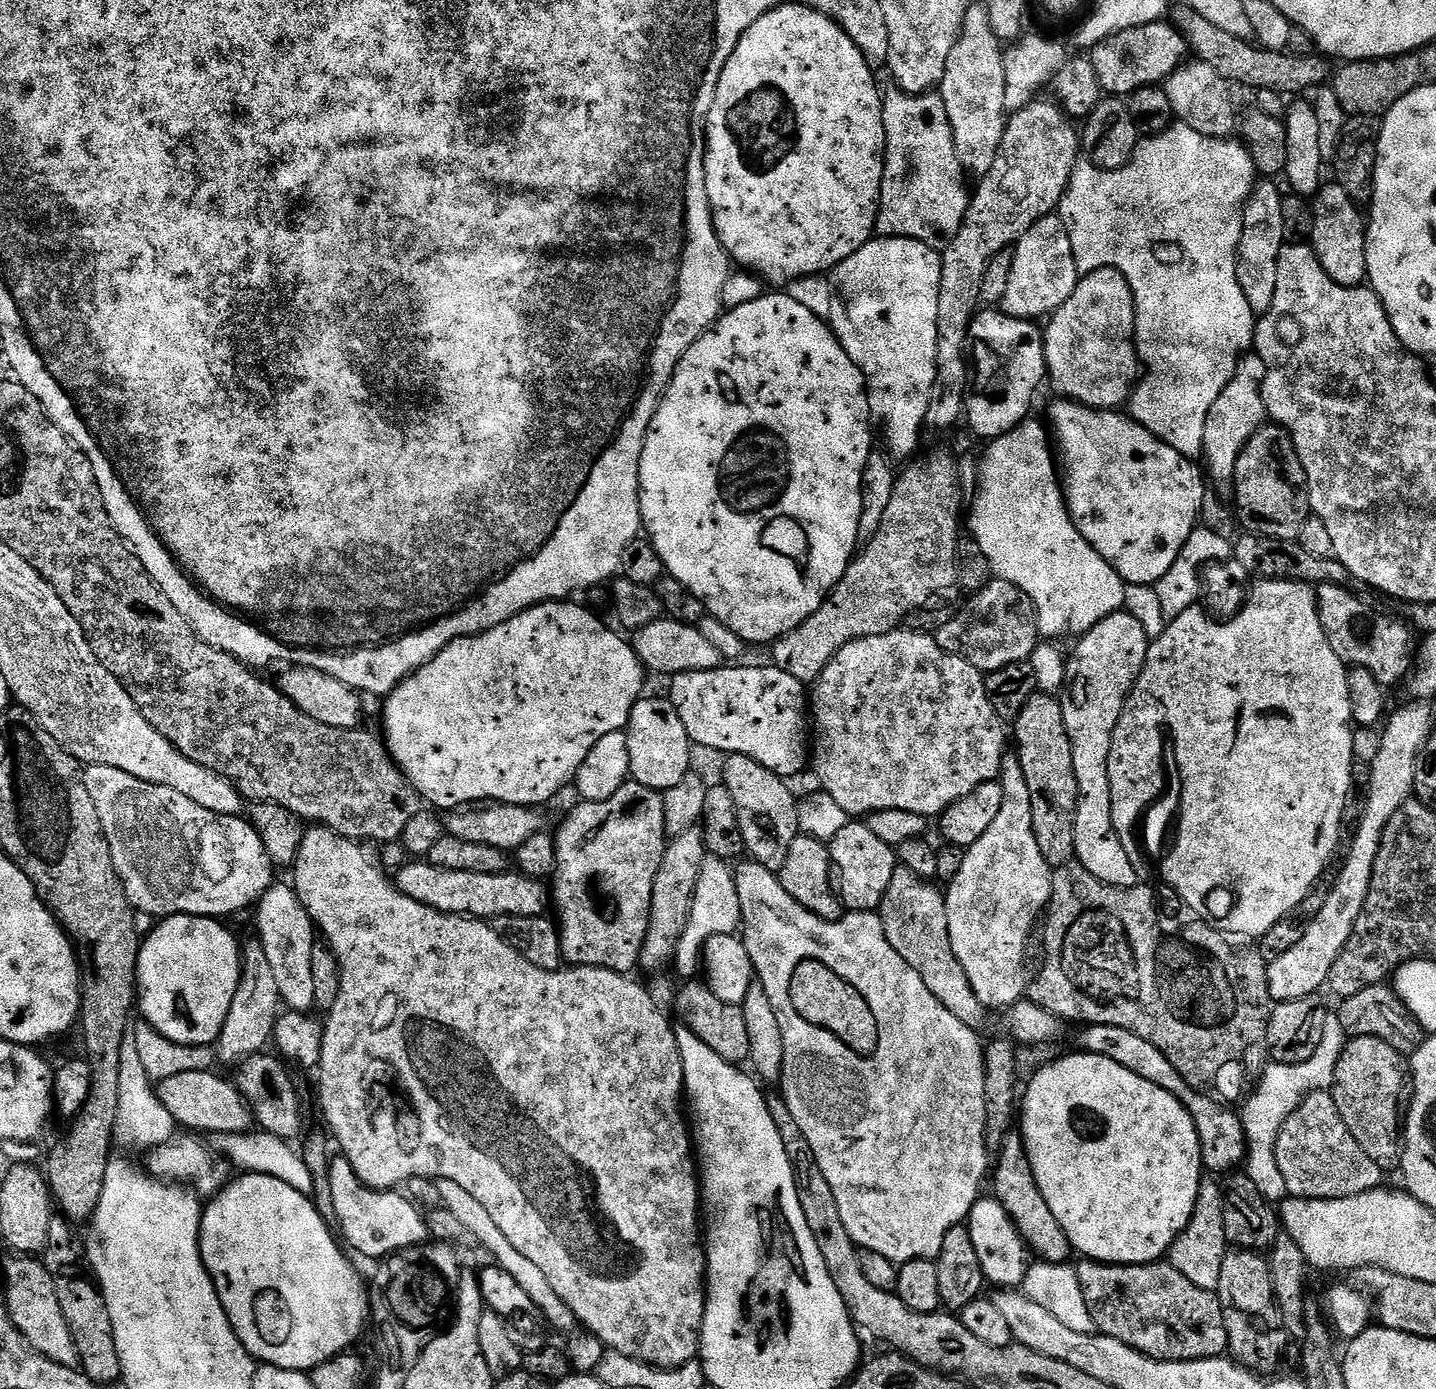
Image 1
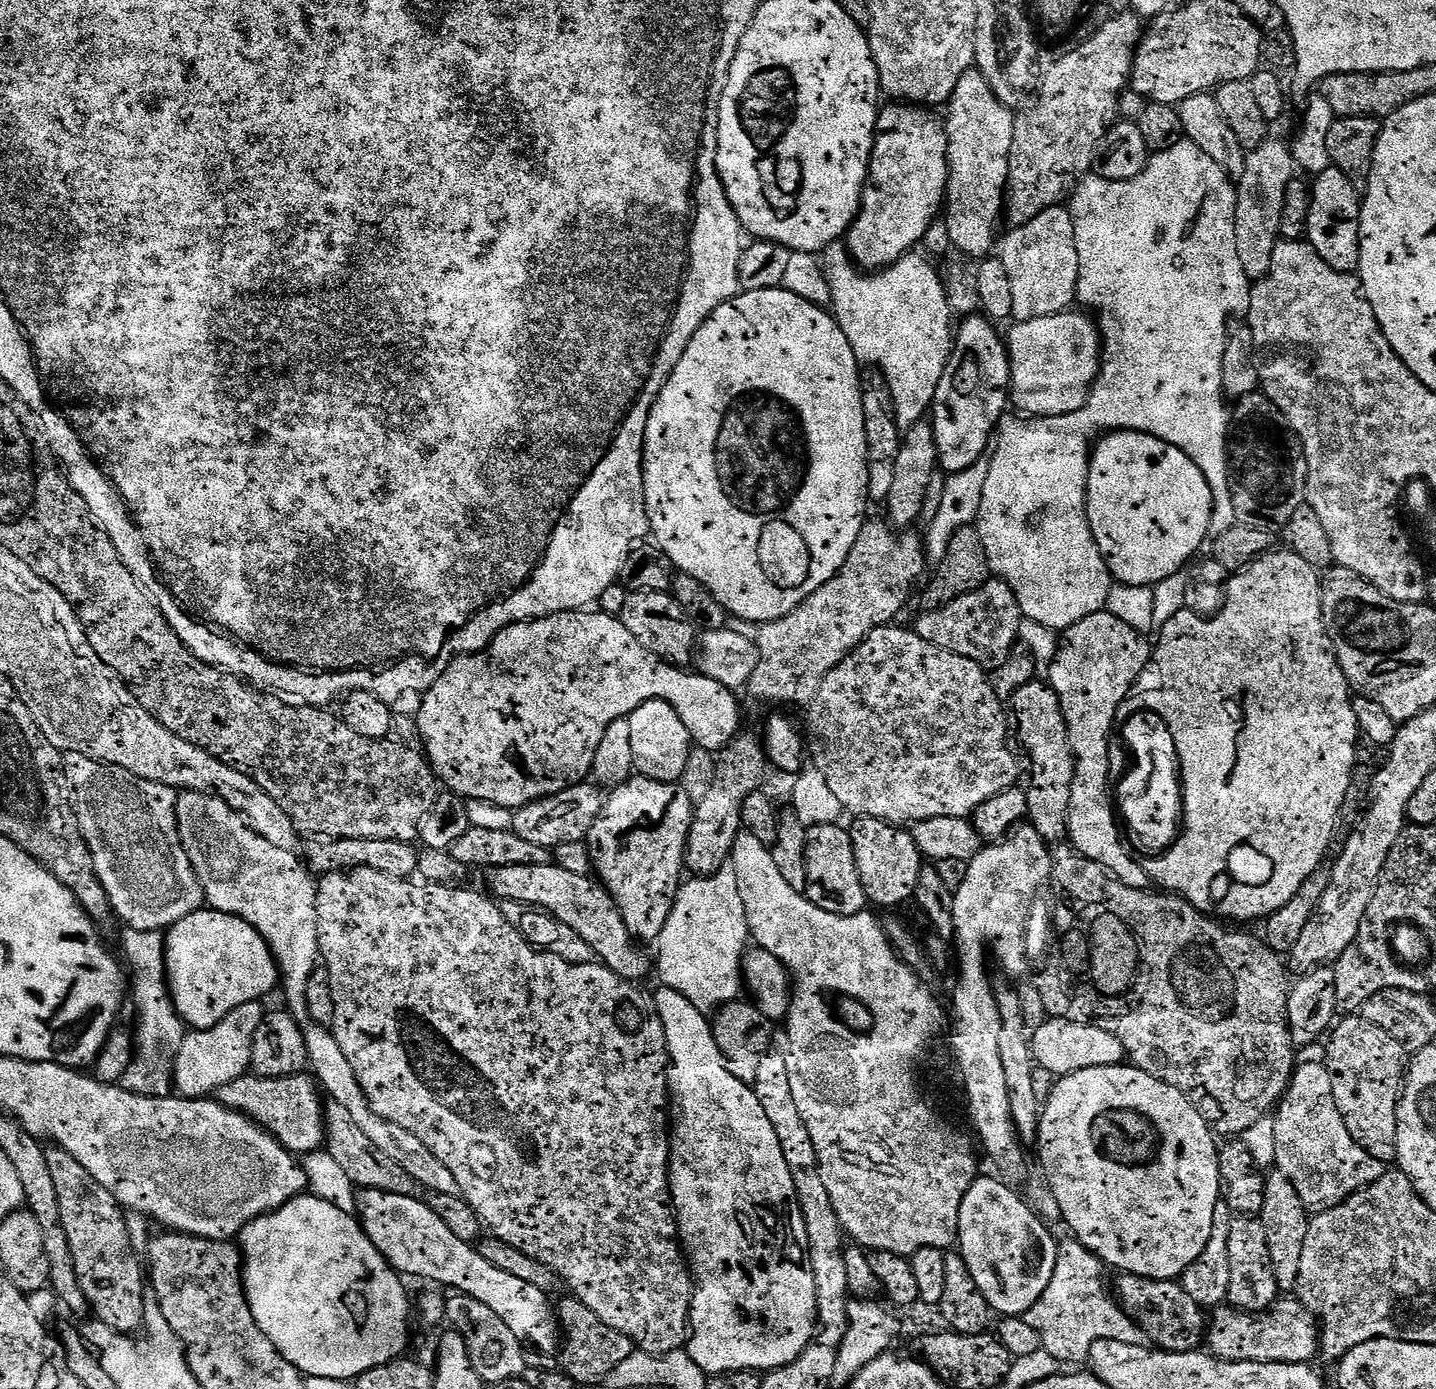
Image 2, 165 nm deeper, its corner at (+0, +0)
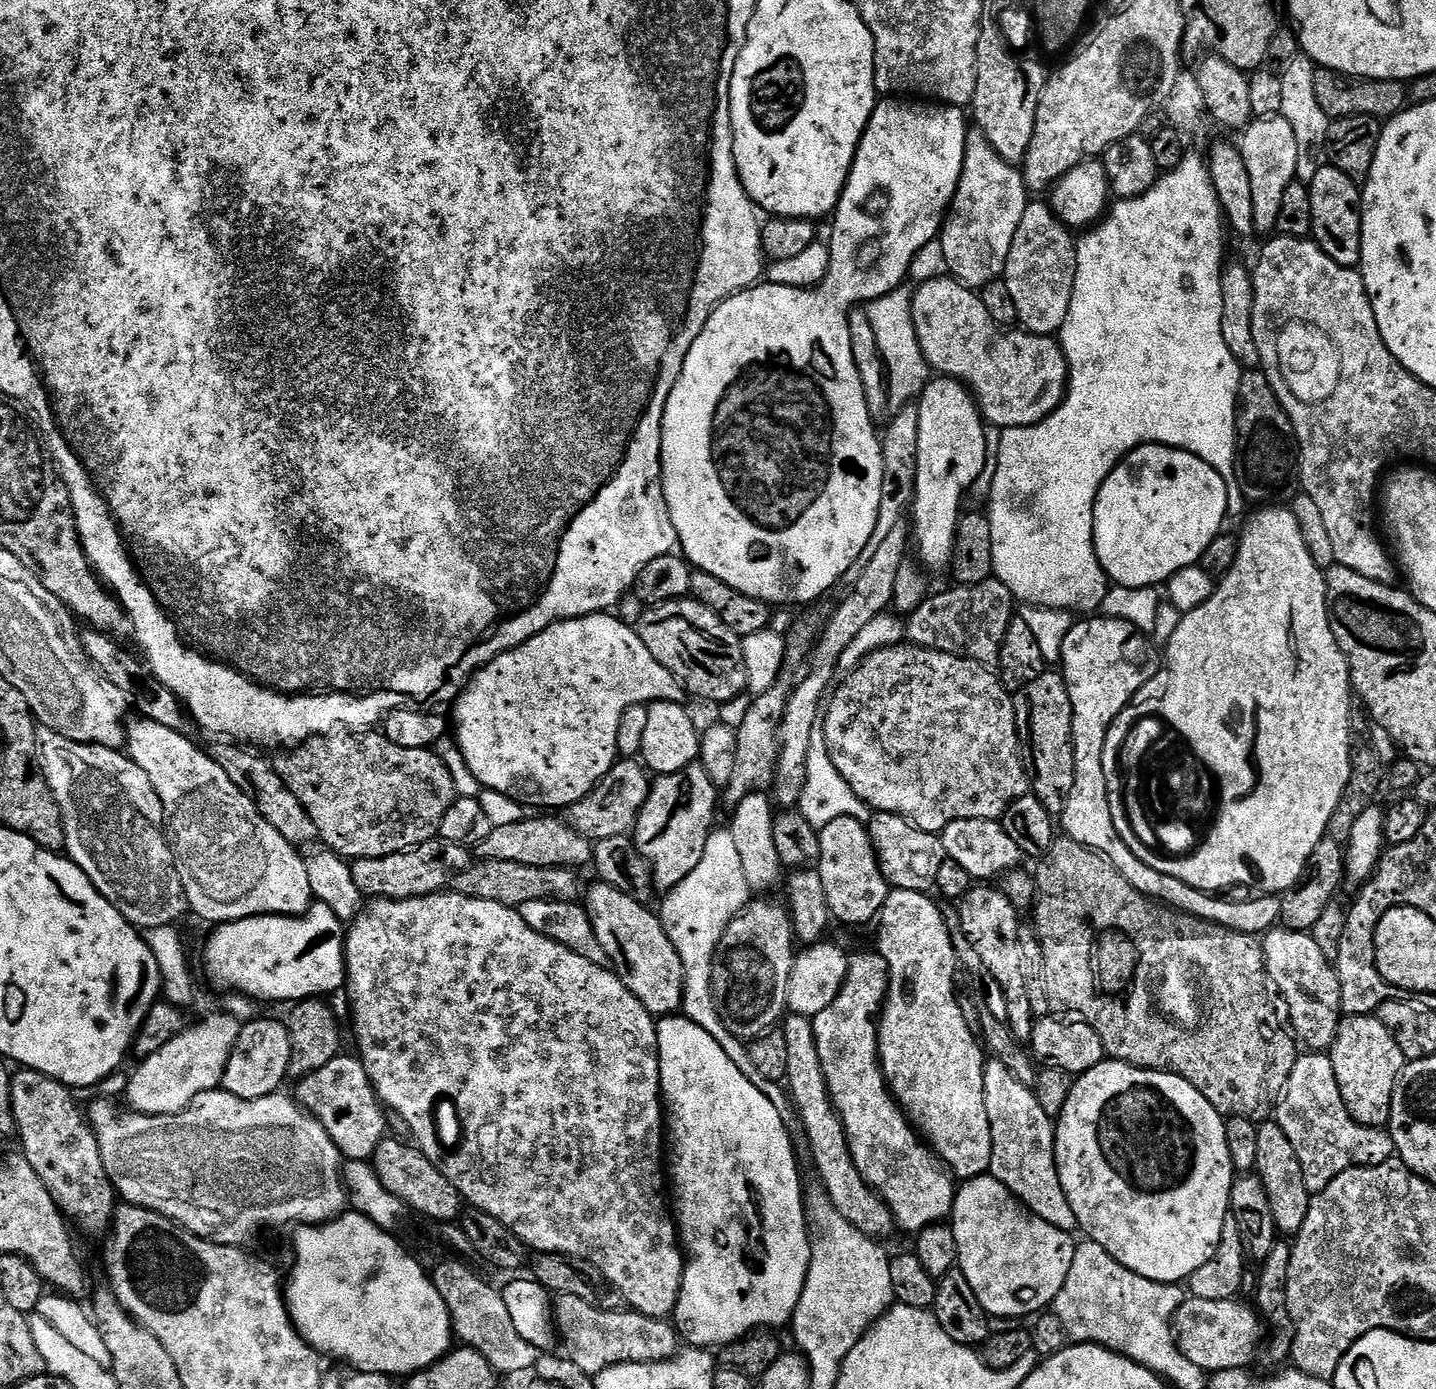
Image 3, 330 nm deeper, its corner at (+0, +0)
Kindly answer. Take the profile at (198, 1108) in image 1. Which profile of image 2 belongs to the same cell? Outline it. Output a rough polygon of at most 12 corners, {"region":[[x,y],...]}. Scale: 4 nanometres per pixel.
{"region":[[245,1074],[216,1089],[287,1152],[319,1152],[325,1105],[311,1075]]}

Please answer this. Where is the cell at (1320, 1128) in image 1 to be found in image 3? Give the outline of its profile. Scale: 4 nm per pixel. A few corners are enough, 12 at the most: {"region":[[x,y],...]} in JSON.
{"region":[[1328,1054],[1297,1055],[1274,1109],[1312,1194],[1393,1159],[1346,1110]]}

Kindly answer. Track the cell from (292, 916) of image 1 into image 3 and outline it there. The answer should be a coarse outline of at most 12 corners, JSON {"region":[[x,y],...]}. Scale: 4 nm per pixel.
{"region":[[183,732],[126,755],[160,799],[189,909],[300,916],[304,856]]}

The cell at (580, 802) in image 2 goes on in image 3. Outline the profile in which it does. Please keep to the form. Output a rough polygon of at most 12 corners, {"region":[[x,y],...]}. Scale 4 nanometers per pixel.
{"region":[[620,758],[566,809],[590,841],[629,835],[650,787]]}

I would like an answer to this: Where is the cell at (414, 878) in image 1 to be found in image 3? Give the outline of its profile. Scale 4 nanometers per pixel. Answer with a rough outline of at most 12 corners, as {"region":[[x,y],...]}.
{"region":[[596,882],[588,917],[653,1017],[679,1013],[685,957],[659,915]]}

